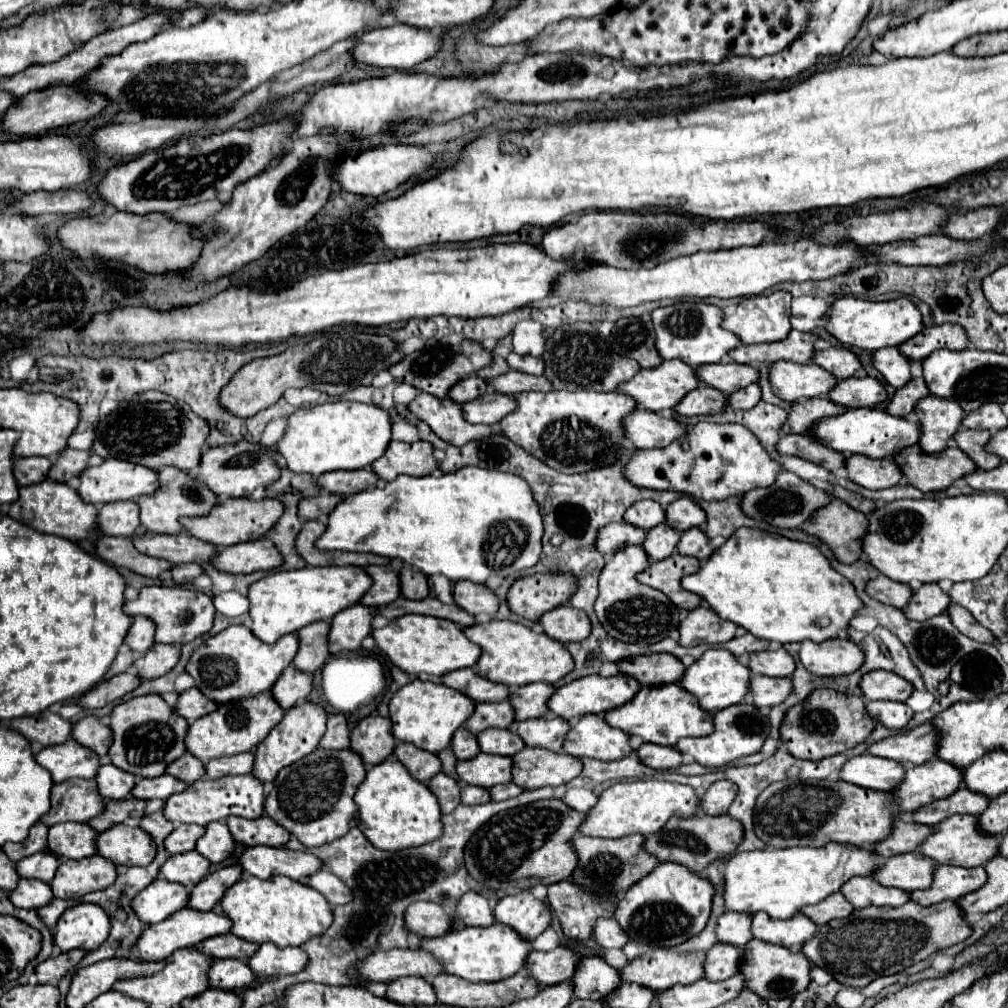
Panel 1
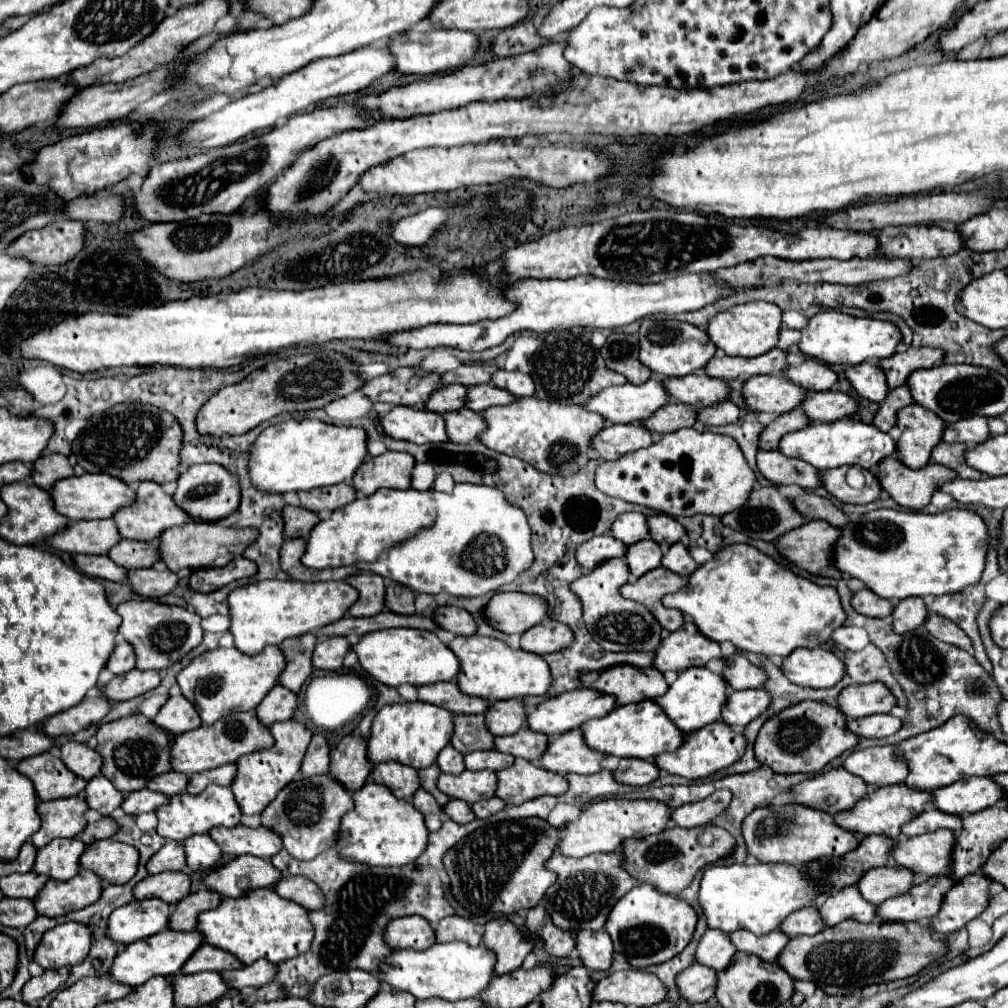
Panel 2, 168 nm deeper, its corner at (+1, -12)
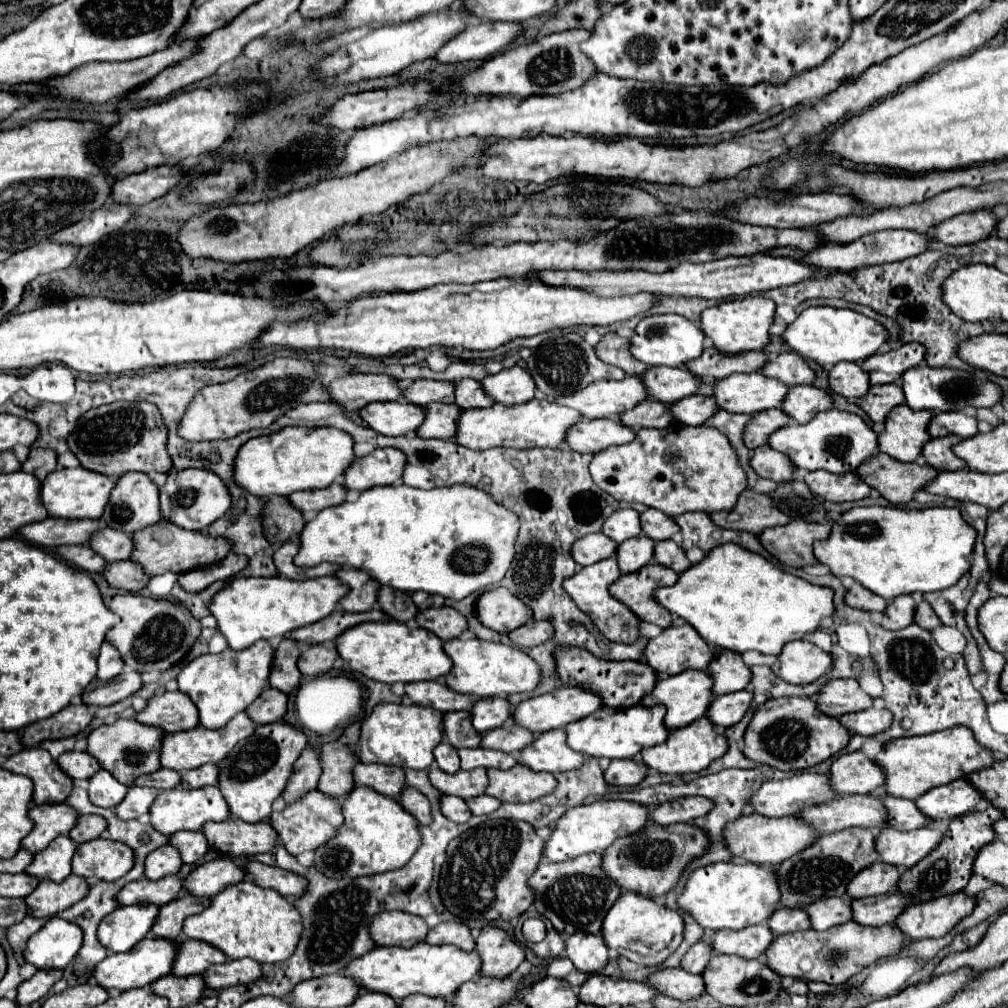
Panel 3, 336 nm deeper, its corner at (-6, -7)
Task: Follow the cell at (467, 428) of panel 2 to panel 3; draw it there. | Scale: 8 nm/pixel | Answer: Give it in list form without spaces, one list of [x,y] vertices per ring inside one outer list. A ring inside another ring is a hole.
[[[430,403],[424,407],[424,421],[414,431],[418,437],[424,439],[452,439],[456,431],[456,417],[462,409],[458,405],[444,405],[444,403]]]

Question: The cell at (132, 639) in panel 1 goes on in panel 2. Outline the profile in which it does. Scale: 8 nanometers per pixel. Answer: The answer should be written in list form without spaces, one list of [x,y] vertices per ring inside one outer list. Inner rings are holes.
[[[121,636],[117,638],[117,646],[107,662],[107,668],[113,674],[125,674],[129,670],[133,670],[137,664],[137,654],[133,650],[133,646],[127,640],[121,640]]]

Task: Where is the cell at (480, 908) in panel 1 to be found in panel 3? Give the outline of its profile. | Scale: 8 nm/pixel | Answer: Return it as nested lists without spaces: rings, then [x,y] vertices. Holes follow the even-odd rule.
[[[446,921],[440,923],[438,927],[430,929],[426,939],[426,943],[430,945],[454,945],[462,951],[474,951],[474,939],[470,935],[470,929],[464,923],[454,923],[454,921]]]

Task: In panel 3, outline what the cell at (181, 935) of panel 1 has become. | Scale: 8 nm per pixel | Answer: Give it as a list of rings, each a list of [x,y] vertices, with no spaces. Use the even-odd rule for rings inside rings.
[[[150,935],[144,941],[140,941],[140,945],[134,945],[128,953],[108,955],[104,961],[100,961],[96,965],[92,977],[96,979],[96,983],[100,987],[104,987],[108,991],[110,989],[116,989],[116,991],[138,989],[138,987],[146,987],[152,981],[168,975],[172,969],[172,957],[176,957],[176,941],[164,941],[164,939]]]

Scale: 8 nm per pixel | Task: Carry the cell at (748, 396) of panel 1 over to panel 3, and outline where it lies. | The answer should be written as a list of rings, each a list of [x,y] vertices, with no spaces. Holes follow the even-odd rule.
[[[690,395],[680,401],[674,401],[670,405],[674,421],[682,425],[702,425],[716,409],[716,403],[712,397],[702,397],[702,395]]]

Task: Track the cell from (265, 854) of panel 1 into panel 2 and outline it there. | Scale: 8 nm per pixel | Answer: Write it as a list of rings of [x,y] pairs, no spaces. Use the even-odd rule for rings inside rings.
[[[239,856],[209,872],[205,886],[217,890],[223,896],[237,898],[253,888],[273,888],[281,876],[283,874],[269,860],[257,856]]]

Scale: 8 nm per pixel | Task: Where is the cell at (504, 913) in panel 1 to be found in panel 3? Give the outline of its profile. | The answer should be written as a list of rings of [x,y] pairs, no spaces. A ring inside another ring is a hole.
[[[486,925],[476,937],[476,953],[480,955],[480,975],[504,979],[524,961],[524,951],[510,935],[494,925]]]

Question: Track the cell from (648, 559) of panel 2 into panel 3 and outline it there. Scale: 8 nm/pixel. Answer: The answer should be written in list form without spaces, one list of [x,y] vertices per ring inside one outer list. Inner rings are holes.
[[[644,535],[622,541],[616,547],[616,559],[618,559],[620,571],[632,573],[634,569],[640,569],[642,565],[650,563],[652,561],[652,549],[654,549],[654,543],[650,541],[650,537],[644,537]]]

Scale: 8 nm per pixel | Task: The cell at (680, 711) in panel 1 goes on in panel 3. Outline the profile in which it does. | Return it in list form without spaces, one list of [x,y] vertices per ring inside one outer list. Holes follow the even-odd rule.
[[[634,705],[628,709],[600,707],[592,715],[566,725],[566,745],[590,757],[632,759],[638,753],[626,753],[626,751],[640,751],[648,745],[660,745],[664,737],[668,737],[668,729],[664,727],[664,707],[662,705],[656,705],[656,707]]]

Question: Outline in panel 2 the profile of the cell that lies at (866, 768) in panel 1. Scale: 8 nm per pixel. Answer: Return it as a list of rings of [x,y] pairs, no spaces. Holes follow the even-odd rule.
[[[843,768],[829,770],[821,776],[809,778],[793,788],[797,796],[797,804],[813,806],[825,812],[841,812],[851,810],[861,798],[865,798],[873,786],[861,782],[855,774],[849,774]]]

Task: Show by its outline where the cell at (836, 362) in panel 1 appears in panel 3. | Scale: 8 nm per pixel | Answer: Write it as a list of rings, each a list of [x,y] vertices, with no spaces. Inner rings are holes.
[[[780,353],[774,359],[766,359],[766,363],[760,371],[762,371],[762,375],[766,375],[770,379],[778,379],[778,381],[786,383],[788,387],[806,385],[806,383],[814,381],[814,371],[796,353]]]

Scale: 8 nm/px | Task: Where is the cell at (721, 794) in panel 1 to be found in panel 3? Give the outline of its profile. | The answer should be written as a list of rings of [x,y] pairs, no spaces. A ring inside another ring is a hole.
[[[682,797],[672,803],[660,803],[650,811],[650,819],[658,825],[672,823],[692,823],[696,817],[704,817],[712,809],[712,801],[704,801],[704,797]]]

